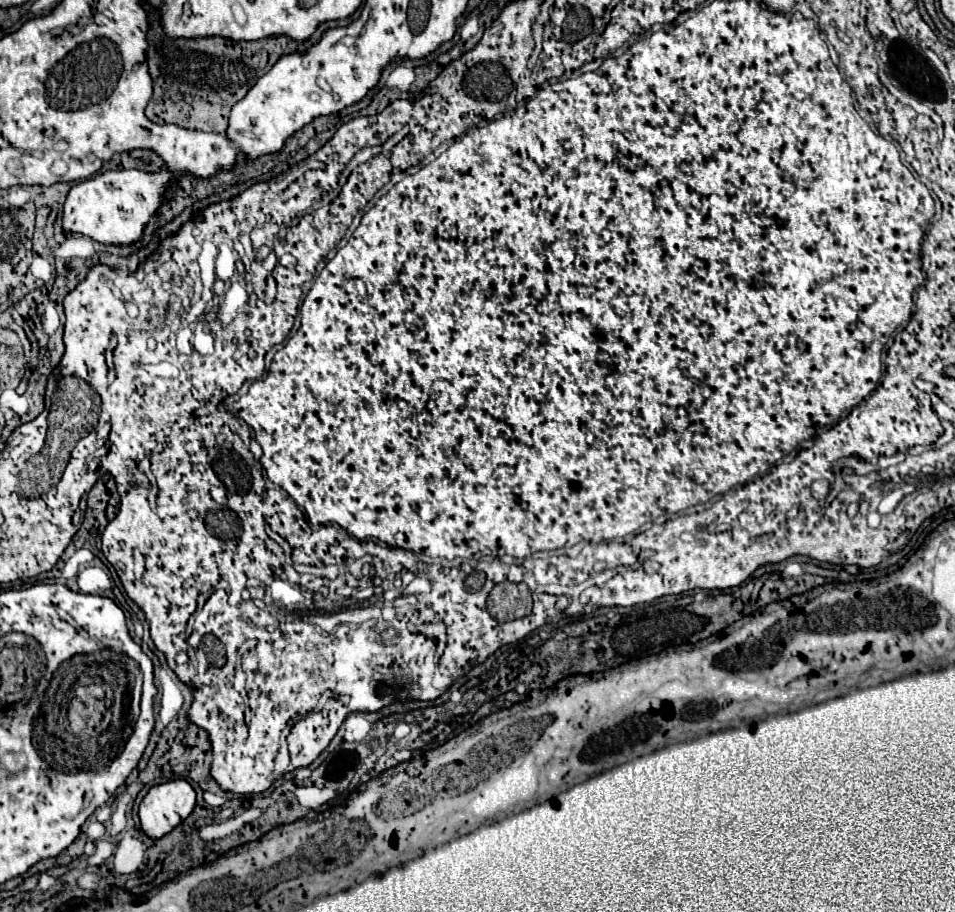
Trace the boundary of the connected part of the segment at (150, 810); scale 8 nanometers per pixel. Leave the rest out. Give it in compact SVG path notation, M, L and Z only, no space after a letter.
M184 779L154 785L140 803L142 831L150 839L160 839L178 827L194 809L196 793Z

